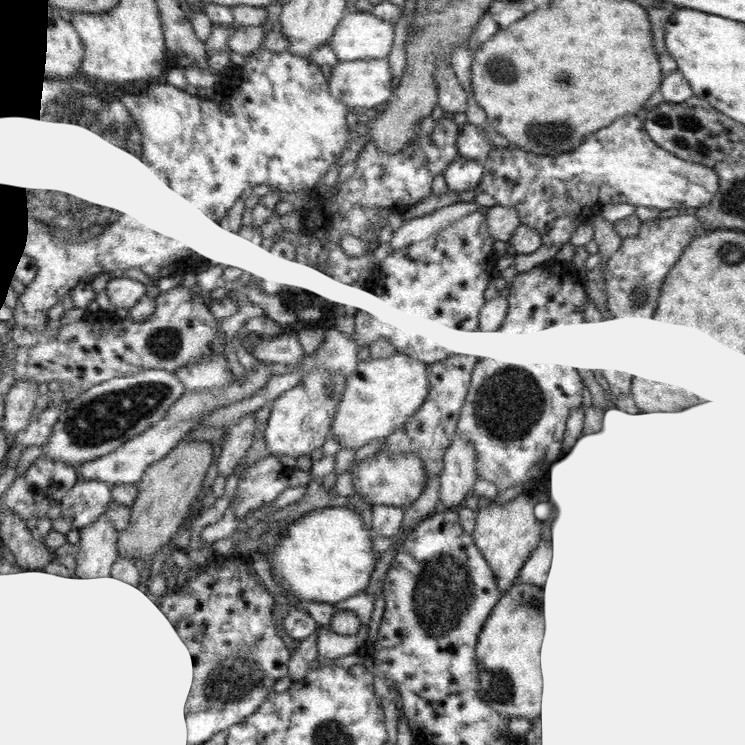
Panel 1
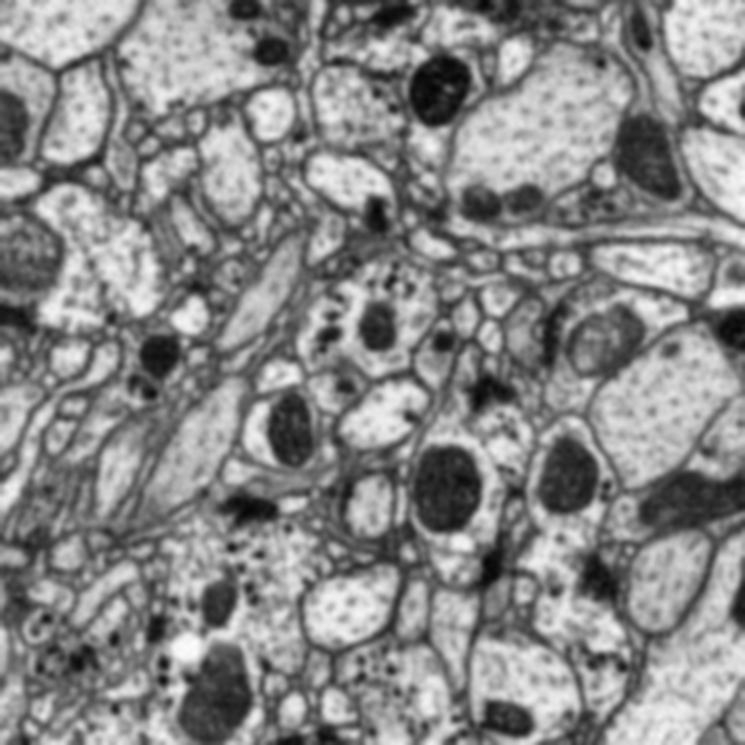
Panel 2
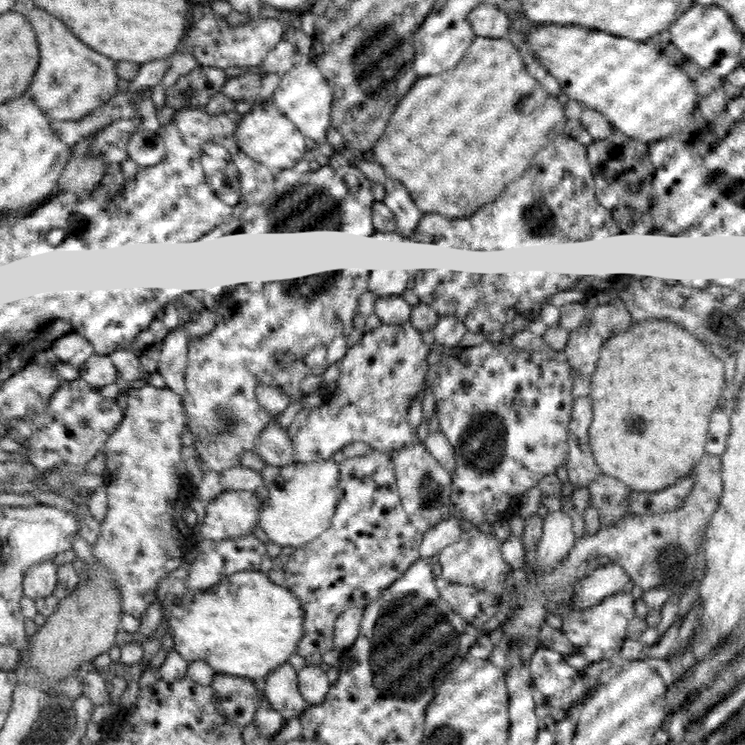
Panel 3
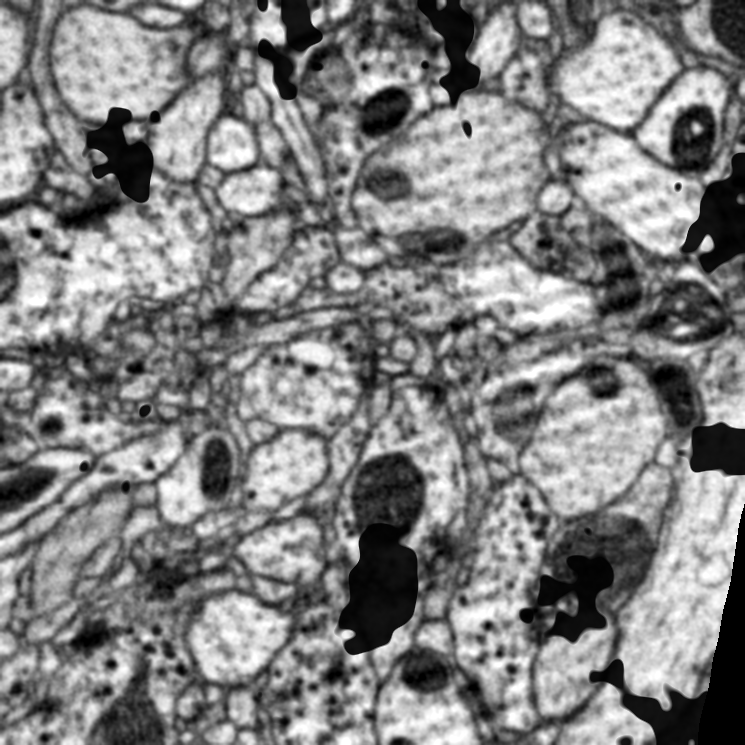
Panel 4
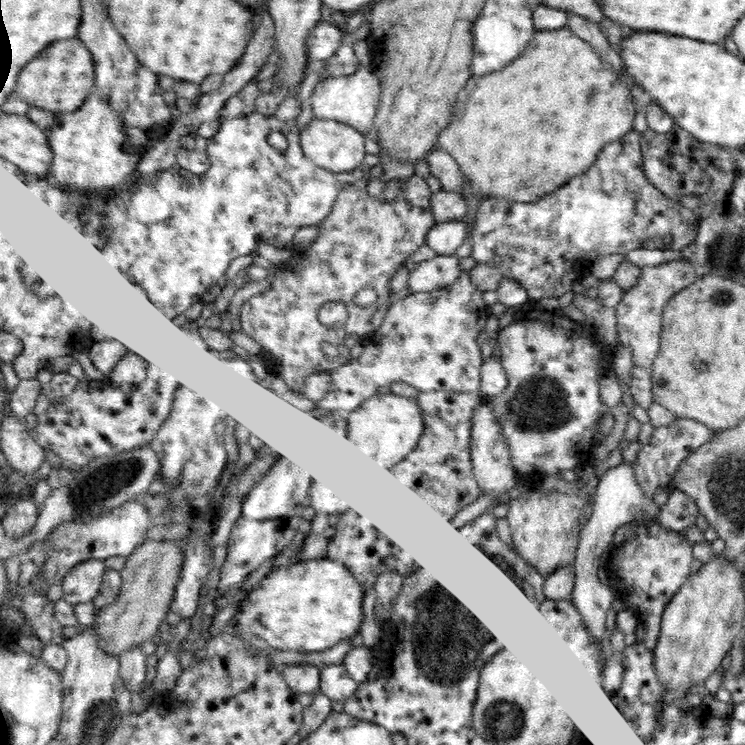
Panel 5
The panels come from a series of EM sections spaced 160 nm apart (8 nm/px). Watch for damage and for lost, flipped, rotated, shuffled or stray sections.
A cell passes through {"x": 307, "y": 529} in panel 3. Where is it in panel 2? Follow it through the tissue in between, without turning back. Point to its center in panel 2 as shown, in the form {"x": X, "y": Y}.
{"x": 384, "y": 417}

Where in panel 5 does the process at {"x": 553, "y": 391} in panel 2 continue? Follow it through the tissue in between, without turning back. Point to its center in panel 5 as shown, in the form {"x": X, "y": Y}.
{"x": 640, "y": 316}

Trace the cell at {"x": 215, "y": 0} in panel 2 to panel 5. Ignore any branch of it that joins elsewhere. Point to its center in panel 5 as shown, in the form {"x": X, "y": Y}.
{"x": 183, "y": 26}

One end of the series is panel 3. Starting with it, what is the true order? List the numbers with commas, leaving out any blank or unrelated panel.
3, 5, 1, 4, 2

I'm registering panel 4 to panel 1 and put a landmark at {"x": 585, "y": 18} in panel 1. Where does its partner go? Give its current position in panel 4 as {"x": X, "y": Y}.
{"x": 457, "y": 127}

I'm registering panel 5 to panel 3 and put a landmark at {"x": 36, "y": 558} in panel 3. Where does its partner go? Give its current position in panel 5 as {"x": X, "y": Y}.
{"x": 79, "y": 562}

